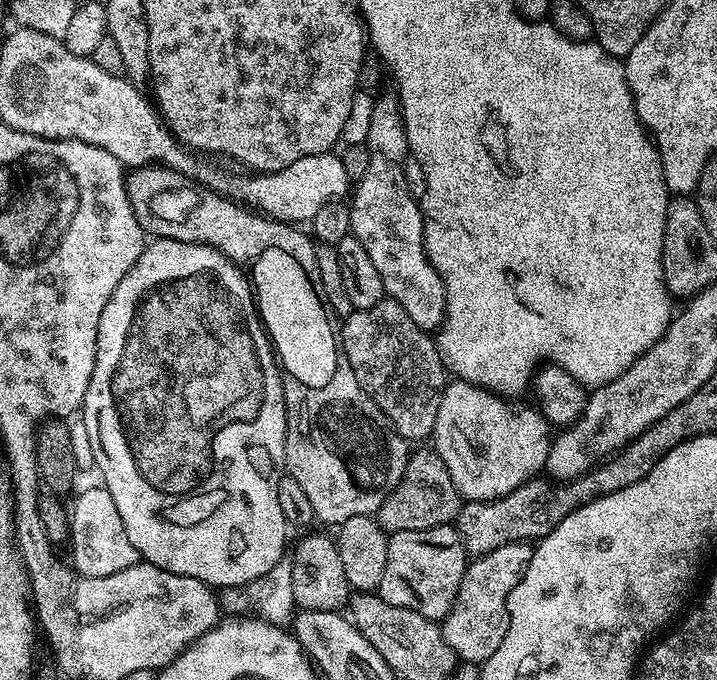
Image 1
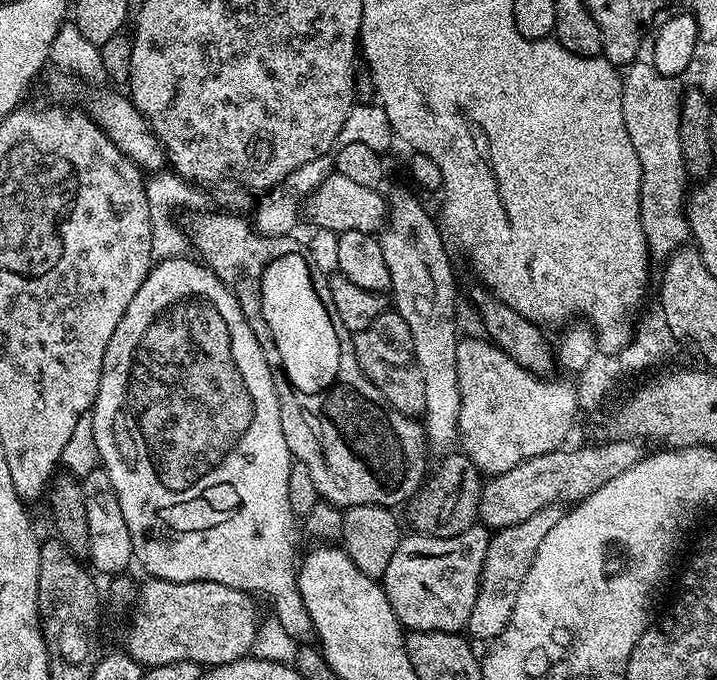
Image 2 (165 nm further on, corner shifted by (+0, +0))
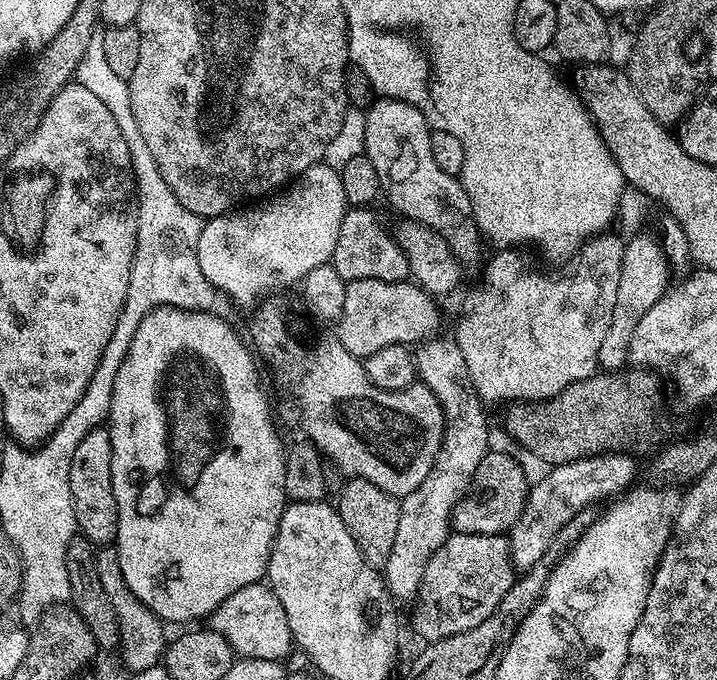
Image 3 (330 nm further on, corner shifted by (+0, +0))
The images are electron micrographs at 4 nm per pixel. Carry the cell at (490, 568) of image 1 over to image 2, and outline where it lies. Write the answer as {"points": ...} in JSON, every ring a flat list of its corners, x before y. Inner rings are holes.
{"points":[[551,504,530,514,530,518,525,518,514,526,499,529,489,539,486,562,480,575,478,598,474,602,474,610,470,610,470,618,466,625,467,635,473,641,491,642,502,634,502,630,506,630,510,614,514,614,514,606,518,602,518,590,522,590,522,582,526,582,526,574,530,574,530,566,538,554,538,546,542,546,546,534,550,534,550,530,558,526,564,514,563,507]]}

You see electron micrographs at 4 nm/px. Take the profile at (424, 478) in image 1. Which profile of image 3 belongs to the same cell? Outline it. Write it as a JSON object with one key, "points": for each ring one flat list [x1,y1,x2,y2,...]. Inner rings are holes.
{"points":[[490,450,478,462,478,470,474,470,474,478,468,489,457,500,450,528,452,532,462,534,490,534,499,536,512,531,524,509,528,497,530,479,524,473,524,468,512,456,504,452]]}

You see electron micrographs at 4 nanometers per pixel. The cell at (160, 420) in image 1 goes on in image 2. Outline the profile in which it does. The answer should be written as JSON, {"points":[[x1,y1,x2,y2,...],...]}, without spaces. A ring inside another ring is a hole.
{"points":[[176,256,153,263,146,282,142,282,138,294,134,294,130,306,126,306,126,314,122,314,122,322,118,322,118,327,106,346,106,358,102,358,100,389,90,413,92,437,98,446,100,464,106,474,110,474,110,482,114,482,118,506,122,506,126,527,130,529,135,563,140,563,148,571,149,577,170,582,218,582,222,586,230,586,249,594,268,592,273,606,280,608,278,619,282,622,282,630,286,630,286,634,290,634,296,641,304,642,313,635,313,630,306,614,306,606,302,602,302,594,294,582,292,551,296,548,298,518,290,510,289,493,290,470,294,457,288,449,286,434,282,434,280,392,272,381,269,357,264,354,254,332,247,324,247,318,239,308,238,298,207,265,196,258,188,259]]}

